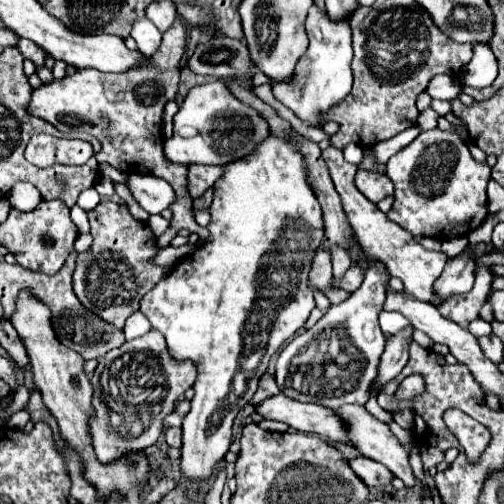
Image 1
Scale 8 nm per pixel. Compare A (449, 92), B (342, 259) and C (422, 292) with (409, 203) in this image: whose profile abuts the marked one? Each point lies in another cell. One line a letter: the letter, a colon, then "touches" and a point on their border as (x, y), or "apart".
A: apart
B: apart
C: touches (399, 226)

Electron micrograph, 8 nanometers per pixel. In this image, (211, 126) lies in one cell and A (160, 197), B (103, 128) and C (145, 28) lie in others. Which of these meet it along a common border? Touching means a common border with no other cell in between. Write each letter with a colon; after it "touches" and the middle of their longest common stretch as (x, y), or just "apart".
A: apart
B: touches (168, 159)
C: apart

